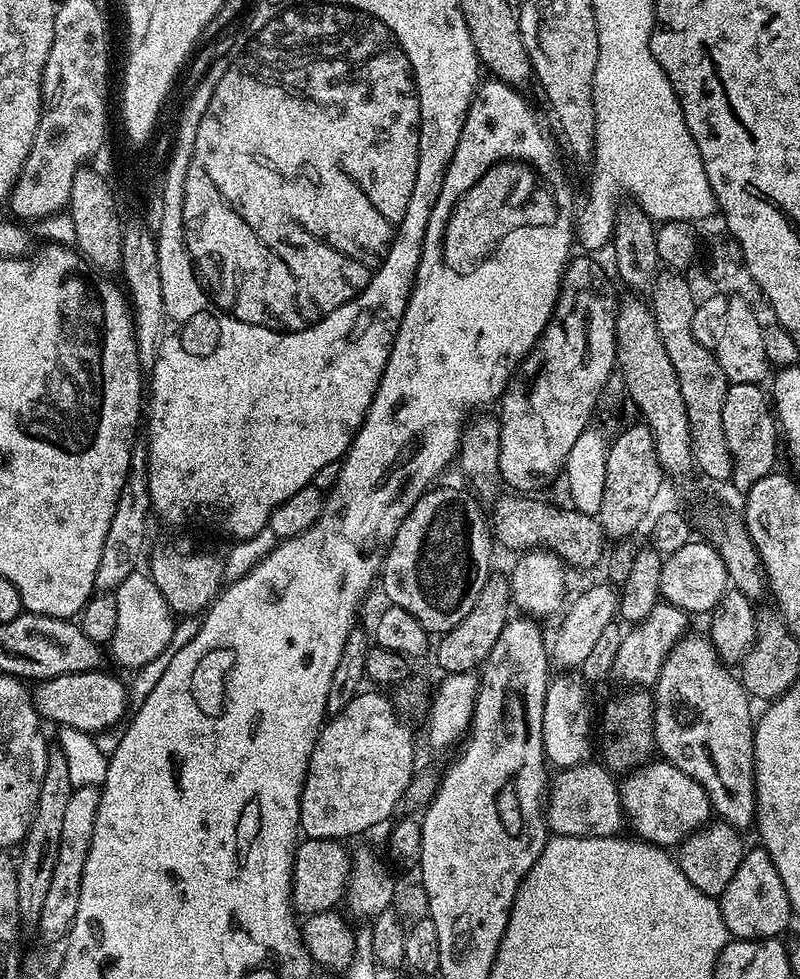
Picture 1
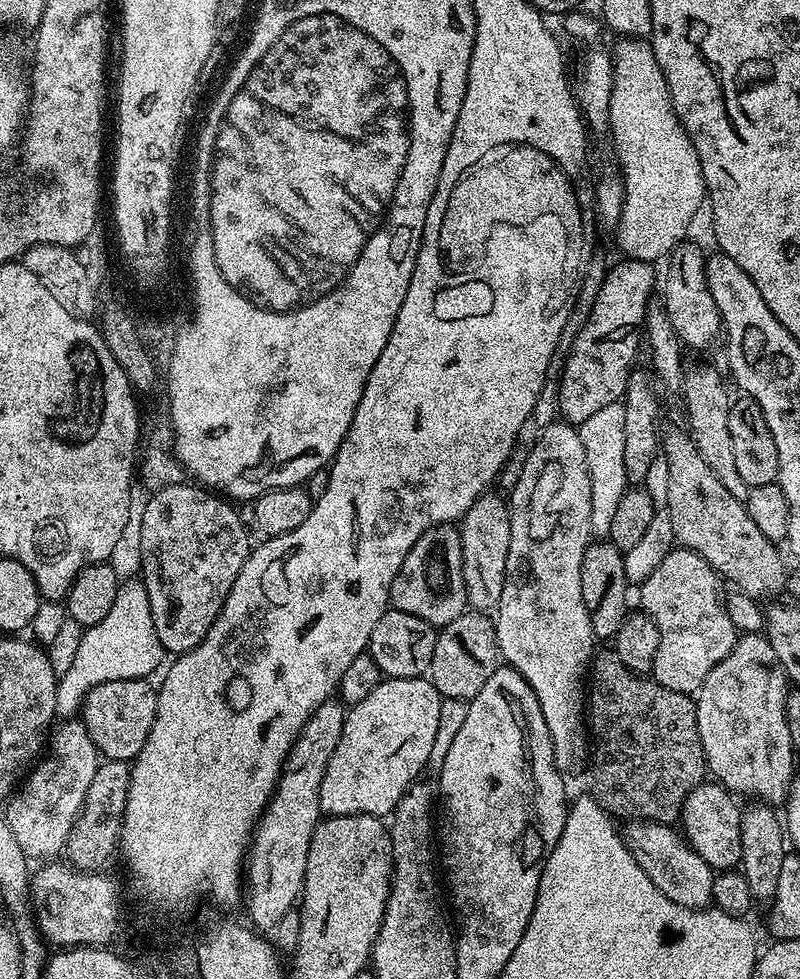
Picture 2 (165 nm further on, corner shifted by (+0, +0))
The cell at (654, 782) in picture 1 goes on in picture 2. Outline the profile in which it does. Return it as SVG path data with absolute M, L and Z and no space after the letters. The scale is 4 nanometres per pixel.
M705 782L697 786L686 798L678 821L682 835L698 858L714 870L732 870L740 864L742 842L740 841L741 805L737 797L719 782Z

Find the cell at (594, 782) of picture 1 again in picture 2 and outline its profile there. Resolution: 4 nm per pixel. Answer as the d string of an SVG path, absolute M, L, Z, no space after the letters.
M633 820L625 823L622 828L624 844L630 850L634 862L642 866L646 878L683 908L707 909L712 904L712 891L714 890L714 869L698 854L684 839L675 827L669 824L659 824L653 820Z

